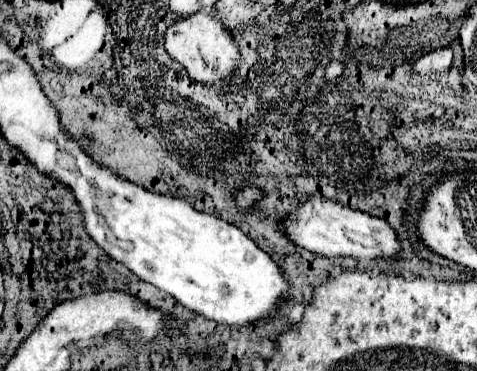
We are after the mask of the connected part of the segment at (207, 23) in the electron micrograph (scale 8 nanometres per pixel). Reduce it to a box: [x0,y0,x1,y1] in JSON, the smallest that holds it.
[166,13,240,83]

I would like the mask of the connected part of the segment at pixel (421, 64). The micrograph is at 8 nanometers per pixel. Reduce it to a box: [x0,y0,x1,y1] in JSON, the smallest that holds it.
[414,45,452,75]

